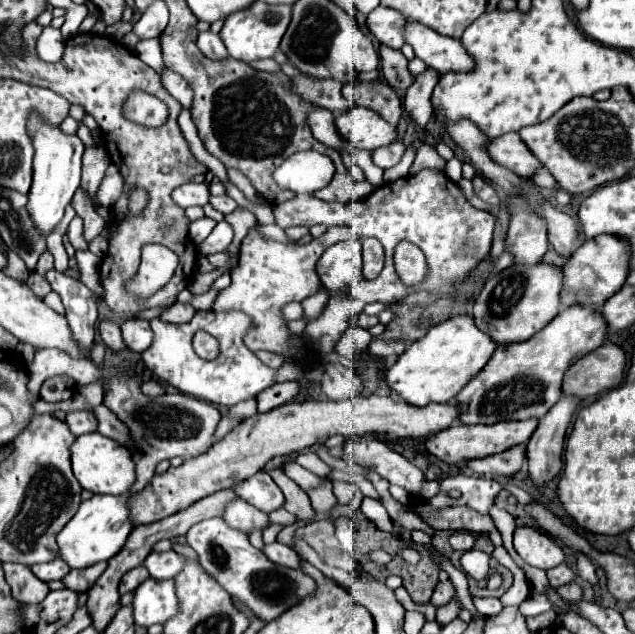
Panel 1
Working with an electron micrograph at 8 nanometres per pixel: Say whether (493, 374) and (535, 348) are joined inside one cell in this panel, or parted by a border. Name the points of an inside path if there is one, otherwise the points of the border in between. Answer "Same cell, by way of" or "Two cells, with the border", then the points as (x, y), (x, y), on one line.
Same cell, by way of (514, 363)

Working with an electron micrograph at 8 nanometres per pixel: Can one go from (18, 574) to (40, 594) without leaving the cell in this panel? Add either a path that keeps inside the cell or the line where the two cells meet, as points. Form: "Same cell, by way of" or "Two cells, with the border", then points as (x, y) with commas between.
Same cell, by way of (32, 583)

